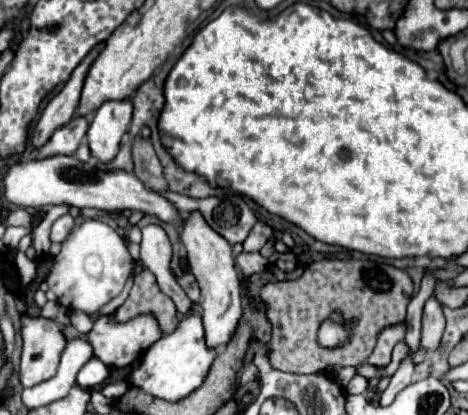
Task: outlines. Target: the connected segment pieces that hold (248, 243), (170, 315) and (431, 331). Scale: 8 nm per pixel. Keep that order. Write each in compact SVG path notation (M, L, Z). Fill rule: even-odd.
M257 222L255 228L251 230L251 234L247 236L247 240L243 242L243 250L245 250L245 252L259 252L259 250L267 244L267 240L271 238L271 232L273 232L273 230L271 230L267 224Z
M147 268L133 276L133 288L129 292L129 298L123 302L123 306L115 310L111 320L127 322L141 314L153 314L163 334L171 334L179 324L173 300L159 290L155 276Z
M431 296L425 302L423 308L423 338L421 338L421 348L435 350L439 346L439 340L443 336L445 328L445 316L441 310L441 304L435 296Z

